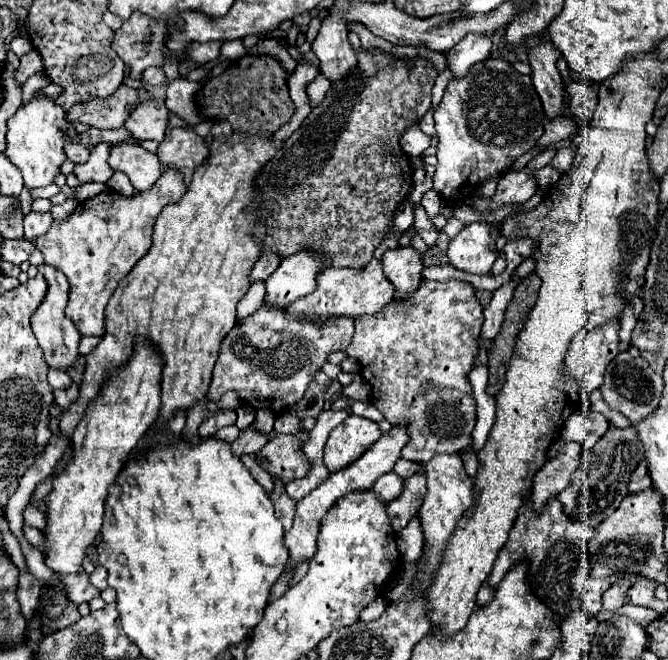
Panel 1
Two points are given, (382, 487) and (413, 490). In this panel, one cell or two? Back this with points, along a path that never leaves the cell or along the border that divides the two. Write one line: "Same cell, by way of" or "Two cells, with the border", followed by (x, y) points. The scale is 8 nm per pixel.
Two cells, with the border (386, 505), (388, 505), (392, 500), (395, 500), (398, 496), (400, 496), (403, 490), (404, 479)

